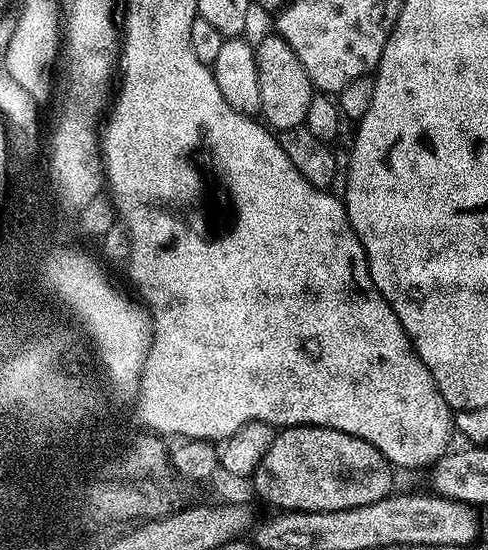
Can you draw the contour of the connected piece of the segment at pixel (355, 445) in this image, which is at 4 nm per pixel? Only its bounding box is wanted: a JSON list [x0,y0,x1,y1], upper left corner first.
[250,425,393,513]

